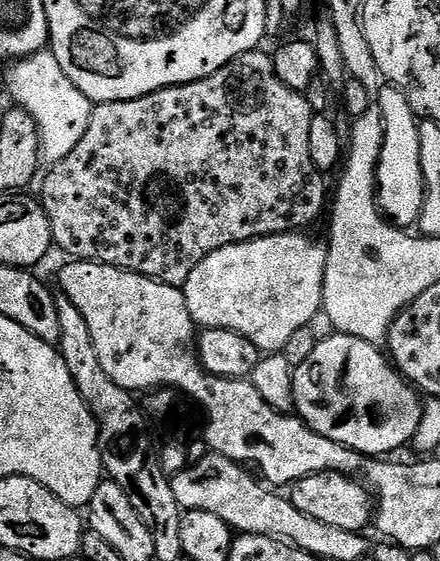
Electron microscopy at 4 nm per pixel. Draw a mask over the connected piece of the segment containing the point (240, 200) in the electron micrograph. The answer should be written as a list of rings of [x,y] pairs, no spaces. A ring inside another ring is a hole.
[[[262,51],[240,54],[232,62],[228,62],[228,66],[216,70],[216,74],[191,84],[161,88],[135,100],[94,104],[94,112],[90,116],[88,130],[84,130],[84,138],[76,142],[76,147],[72,154],[68,154],[68,158],[60,158],[60,162],[49,165],[47,172],[50,173],[47,176],[45,173],[40,180],[40,203],[48,214],[57,251],[67,252],[67,257],[75,260],[97,260],[99,264],[123,268],[164,282],[168,286],[182,288],[188,282],[192,270],[196,270],[196,266],[200,266],[200,262],[204,262],[208,254],[224,246],[257,240],[259,236],[278,236],[291,229],[306,230],[309,229],[306,228],[309,224],[314,224],[321,218],[322,211],[324,216],[328,208],[327,177],[312,162],[308,147],[308,133],[316,114],[303,93],[284,86],[284,82],[276,78],[273,55],[269,51]]]

